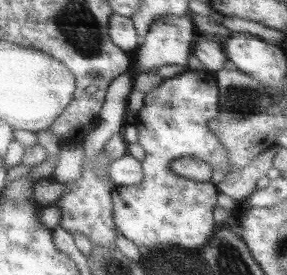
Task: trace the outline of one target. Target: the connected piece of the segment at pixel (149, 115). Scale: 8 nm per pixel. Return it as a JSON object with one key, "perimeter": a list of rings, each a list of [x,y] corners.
{"perimeter":[[[186,70],[182,74],[178,74],[173,76],[172,78],[165,79],[160,85],[156,88],[152,89],[145,98],[144,106],[138,111],[136,116],[137,119],[137,130],[139,133],[139,143],[141,147],[146,151],[145,159],[142,163],[144,168],[144,178],[138,185],[131,186],[118,186],[113,191],[113,202],[114,202],[114,221],[117,223],[117,227],[125,237],[131,239],[131,241],[135,242],[137,245],[145,245],[145,247],[157,247],[157,245],[163,245],[163,243],[177,243],[177,245],[183,245],[183,247],[189,247],[189,249],[199,249],[199,247],[203,247],[207,241],[209,241],[209,237],[215,233],[215,227],[217,227],[218,223],[215,222],[214,210],[217,207],[217,197],[219,197],[219,189],[217,188],[217,184],[211,182],[199,182],[193,179],[185,179],[179,175],[176,175],[171,168],[171,165],[176,161],[183,157],[197,157],[198,159],[203,159],[207,161],[212,167],[214,171],[223,170],[228,166],[234,169],[233,166],[230,165],[230,162],[227,158],[228,150],[224,149],[220,138],[216,137],[216,133],[211,132],[209,128],[209,122],[217,119],[217,116],[221,114],[221,91],[219,87],[219,83],[216,78],[216,72],[211,72],[210,70]]]}

